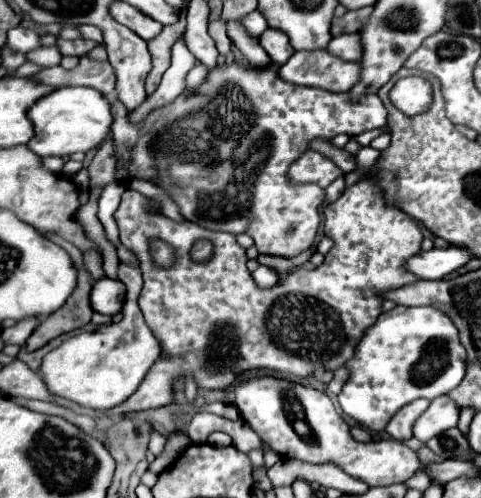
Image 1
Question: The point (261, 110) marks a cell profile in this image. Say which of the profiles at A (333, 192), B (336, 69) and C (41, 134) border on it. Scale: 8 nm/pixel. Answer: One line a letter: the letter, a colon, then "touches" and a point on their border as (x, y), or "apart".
A: touches (323, 197)
B: touches (307, 85)
C: touches (113, 116)

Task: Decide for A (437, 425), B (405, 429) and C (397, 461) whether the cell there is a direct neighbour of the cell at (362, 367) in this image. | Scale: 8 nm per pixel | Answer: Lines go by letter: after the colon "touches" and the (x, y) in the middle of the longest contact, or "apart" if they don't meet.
A: touches (437, 397)
B: touches (402, 407)
C: touches (339, 411)

